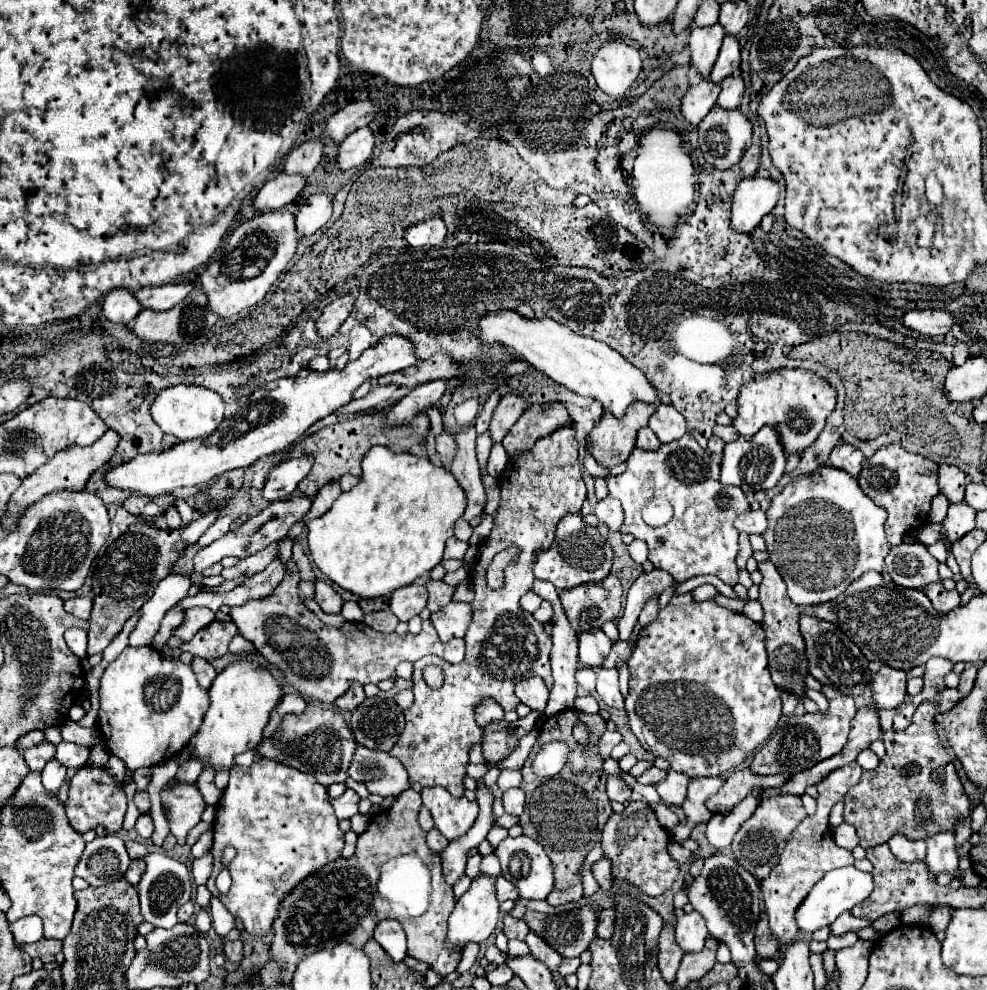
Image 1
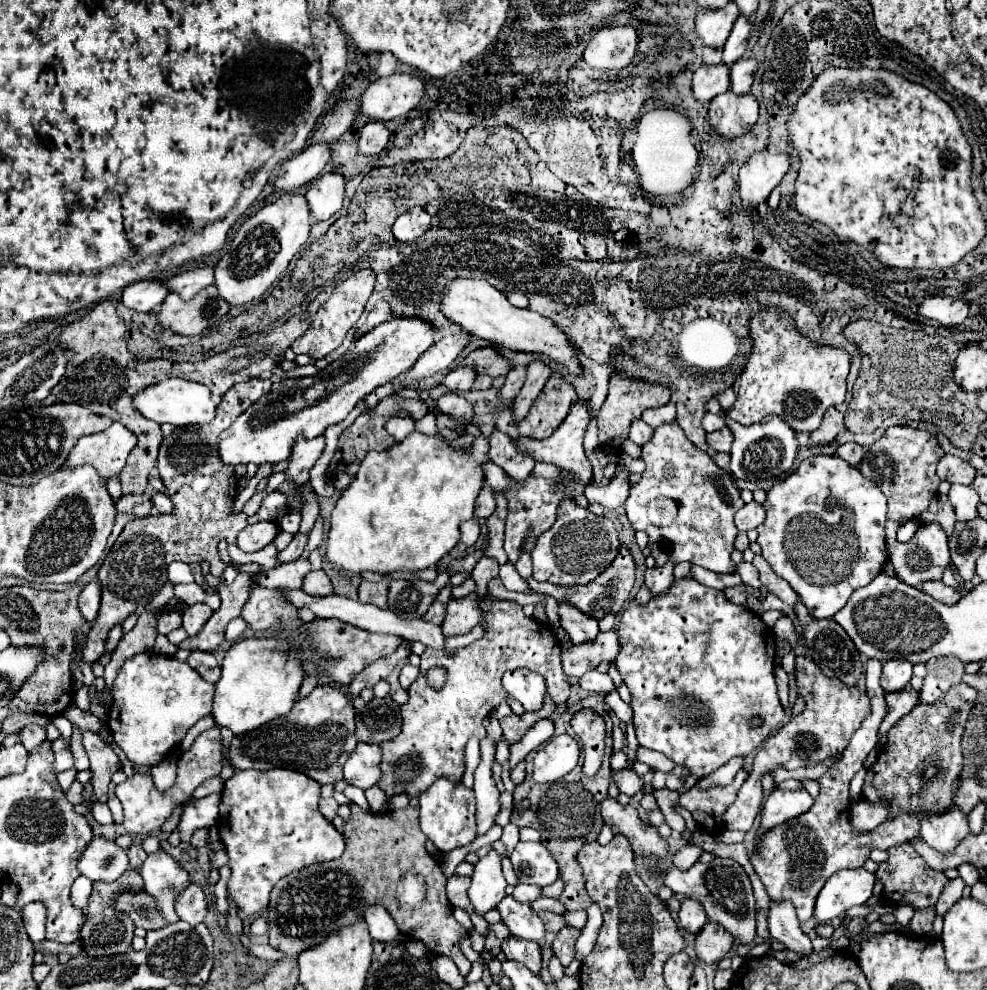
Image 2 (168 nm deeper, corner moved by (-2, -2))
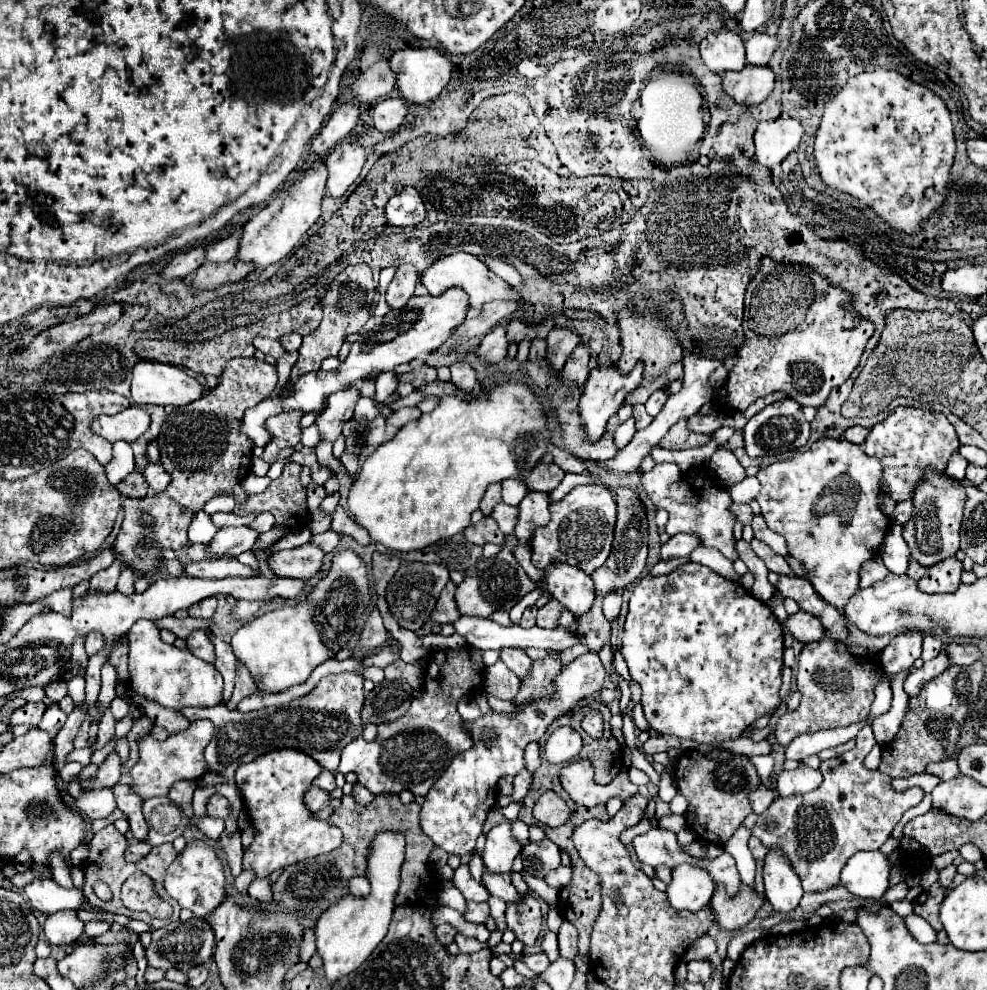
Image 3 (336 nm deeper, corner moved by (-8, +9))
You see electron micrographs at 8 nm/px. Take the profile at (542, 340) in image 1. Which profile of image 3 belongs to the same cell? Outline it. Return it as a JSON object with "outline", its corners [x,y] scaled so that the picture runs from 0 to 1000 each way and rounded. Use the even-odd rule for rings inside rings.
{"outline":[[[459,256],[459,258],[447,260],[445,264],[441,264],[431,274],[429,288],[433,290],[433,294],[437,298],[447,298],[447,296],[451,296],[457,290],[467,290],[469,294],[475,296],[475,310],[481,316],[487,316],[489,308],[493,308],[493,306],[497,306],[502,302],[506,302],[506,304],[520,304],[520,306],[528,306],[530,304],[526,300],[526,296],[514,284],[504,280],[499,274],[493,272],[493,268],[487,262],[483,262],[481,258],[475,258],[475,256]]]}

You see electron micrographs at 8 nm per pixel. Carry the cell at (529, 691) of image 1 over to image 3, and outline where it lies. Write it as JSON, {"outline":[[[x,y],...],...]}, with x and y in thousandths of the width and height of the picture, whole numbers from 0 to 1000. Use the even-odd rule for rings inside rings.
{"outline":[[[510,656],[508,668],[530,688],[538,676],[538,666],[528,656]]]}

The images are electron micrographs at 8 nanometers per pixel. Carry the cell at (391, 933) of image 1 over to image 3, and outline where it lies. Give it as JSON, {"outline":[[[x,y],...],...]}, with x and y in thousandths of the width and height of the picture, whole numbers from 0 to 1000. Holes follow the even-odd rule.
{"outline":[[[358,886],[358,890],[354,890],[354,898],[360,906],[372,906],[376,900],[376,894],[370,886]]]}

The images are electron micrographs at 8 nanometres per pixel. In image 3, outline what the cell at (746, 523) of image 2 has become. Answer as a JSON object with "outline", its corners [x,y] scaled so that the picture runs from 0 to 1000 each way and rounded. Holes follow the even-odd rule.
{"outline":[[[757,482],[755,486],[751,486],[751,488],[747,488],[747,490],[743,490],[739,494],[741,504],[745,508],[755,508],[755,510],[759,510],[761,506],[765,506],[767,500],[769,500],[769,496],[771,496],[771,488],[767,486],[767,482]]]}

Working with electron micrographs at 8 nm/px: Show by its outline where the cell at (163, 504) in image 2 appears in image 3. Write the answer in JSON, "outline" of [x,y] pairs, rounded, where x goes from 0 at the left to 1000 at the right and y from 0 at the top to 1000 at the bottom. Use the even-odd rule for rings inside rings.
{"outline":[[[151,468],[151,470],[147,472],[145,482],[149,484],[149,488],[151,488],[151,492],[153,492],[155,498],[167,496],[169,490],[171,490],[171,486],[173,486],[171,478],[167,478],[167,474],[165,474],[163,470],[155,470],[155,468]]]}

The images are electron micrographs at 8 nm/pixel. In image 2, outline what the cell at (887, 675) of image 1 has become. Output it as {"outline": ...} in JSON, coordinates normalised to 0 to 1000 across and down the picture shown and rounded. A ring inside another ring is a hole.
{"outline":[[[899,667],[895,671],[895,681],[893,681],[893,693],[897,699],[909,699],[921,693],[925,681],[925,671],[921,667]]]}

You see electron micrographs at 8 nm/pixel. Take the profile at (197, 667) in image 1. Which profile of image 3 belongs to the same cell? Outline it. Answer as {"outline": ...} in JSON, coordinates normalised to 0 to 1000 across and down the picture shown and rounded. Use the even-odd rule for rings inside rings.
{"outline":[[[196,637],[191,641],[191,645],[189,645],[189,656],[198,664],[202,664],[202,666],[206,666],[210,670],[214,670],[214,672],[218,670],[218,654],[216,654],[216,647],[214,647],[212,639],[208,639],[208,637]]]}

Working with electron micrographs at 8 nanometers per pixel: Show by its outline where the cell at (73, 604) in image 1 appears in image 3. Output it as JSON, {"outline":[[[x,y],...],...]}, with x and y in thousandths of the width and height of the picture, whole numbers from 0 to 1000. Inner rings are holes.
{"outline":[[[114,567],[114,571],[110,575],[104,575],[104,577],[96,579],[92,583],[90,595],[98,597],[98,599],[112,599],[112,597],[117,597],[121,579],[123,579],[123,569],[121,567]]]}

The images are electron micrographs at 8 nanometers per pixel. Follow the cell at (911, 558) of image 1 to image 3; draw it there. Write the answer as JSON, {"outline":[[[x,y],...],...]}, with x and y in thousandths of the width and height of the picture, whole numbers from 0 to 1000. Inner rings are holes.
{"outline":[[[941,478],[937,486],[933,486],[933,494],[925,500],[925,522],[915,532],[915,544],[923,555],[923,563],[935,571],[943,573],[951,567],[968,563],[972,557],[972,534],[976,522],[976,508],[978,508],[978,494],[972,488],[966,488],[964,482],[957,478]]]}

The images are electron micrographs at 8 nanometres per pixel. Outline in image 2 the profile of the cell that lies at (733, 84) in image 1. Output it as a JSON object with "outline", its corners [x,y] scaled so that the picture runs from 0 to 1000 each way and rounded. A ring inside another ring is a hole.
{"outline":[[[751,59],[741,67],[741,91],[745,95],[755,95],[761,91],[763,79],[767,71],[765,59]]]}

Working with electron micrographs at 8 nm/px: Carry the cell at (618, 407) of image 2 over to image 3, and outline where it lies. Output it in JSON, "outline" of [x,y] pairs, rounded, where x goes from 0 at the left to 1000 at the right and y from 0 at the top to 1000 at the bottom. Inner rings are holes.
{"outline":[[[631,312],[627,316],[627,334],[629,334],[629,351],[631,351],[631,359],[625,367],[627,375],[631,379],[635,379],[647,365],[653,369],[653,375],[651,375],[651,385],[645,393],[641,393],[635,401],[633,401],[633,407],[637,409],[645,409],[645,407],[653,407],[658,403],[660,397],[664,397],[666,393],[674,393],[680,385],[684,383],[690,383],[692,381],[692,369],[690,369],[690,348],[688,344],[676,334],[676,328],[668,322],[662,322],[660,318],[653,318],[651,316],[645,316],[641,312]]]}

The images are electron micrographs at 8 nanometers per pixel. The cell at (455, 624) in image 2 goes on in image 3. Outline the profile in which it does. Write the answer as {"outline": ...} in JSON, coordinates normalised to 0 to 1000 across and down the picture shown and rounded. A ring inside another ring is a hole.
{"outline":[[[510,551],[508,557],[493,565],[491,569],[485,569],[481,573],[477,573],[471,581],[471,587],[467,591],[463,591],[461,597],[461,607],[465,613],[467,621],[477,621],[477,623],[495,623],[499,617],[518,617],[518,613],[530,605],[534,599],[542,597],[546,591],[542,587],[538,587],[532,577],[524,571],[524,565],[518,559],[520,555]]]}

